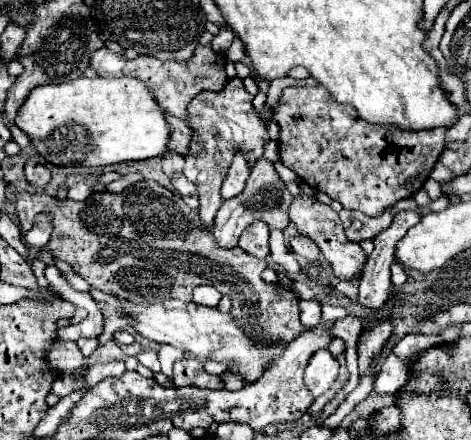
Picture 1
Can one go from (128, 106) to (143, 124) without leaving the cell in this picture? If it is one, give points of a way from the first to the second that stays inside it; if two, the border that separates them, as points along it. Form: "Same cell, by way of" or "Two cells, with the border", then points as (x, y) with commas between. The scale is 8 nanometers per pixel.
Same cell, by way of (134, 115)

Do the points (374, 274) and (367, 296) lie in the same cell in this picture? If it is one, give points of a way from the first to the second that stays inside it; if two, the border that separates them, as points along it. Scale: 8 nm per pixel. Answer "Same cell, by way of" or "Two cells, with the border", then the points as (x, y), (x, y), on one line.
Same cell, by way of (379, 294)

